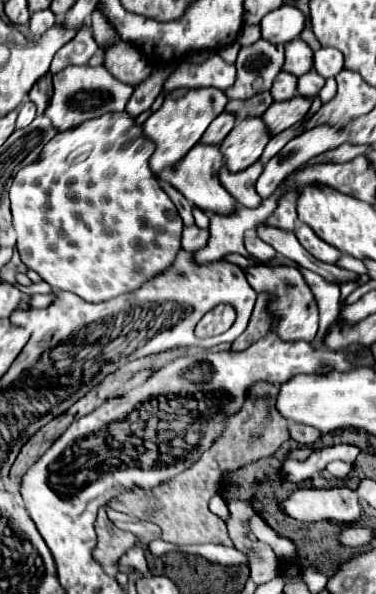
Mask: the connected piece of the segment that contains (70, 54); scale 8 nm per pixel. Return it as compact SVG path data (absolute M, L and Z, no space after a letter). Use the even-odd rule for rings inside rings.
M83 25L79 27L79 35L75 35L75 39L67 43L67 47L61 47L59 55L55 55L51 63L51 73L61 71L63 67L69 65L87 65L87 61L93 57L95 51L97 51L97 43L93 39L93 33L89 25Z

